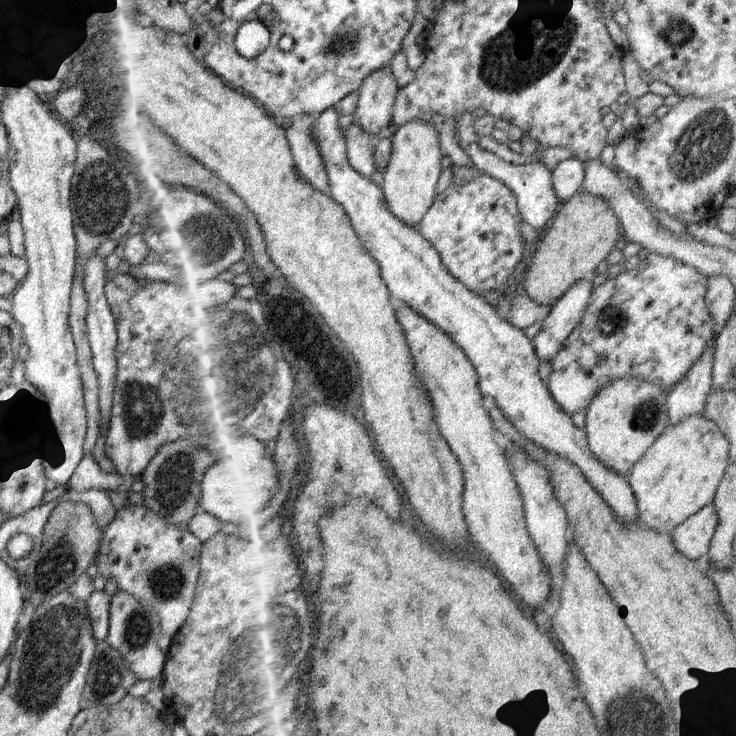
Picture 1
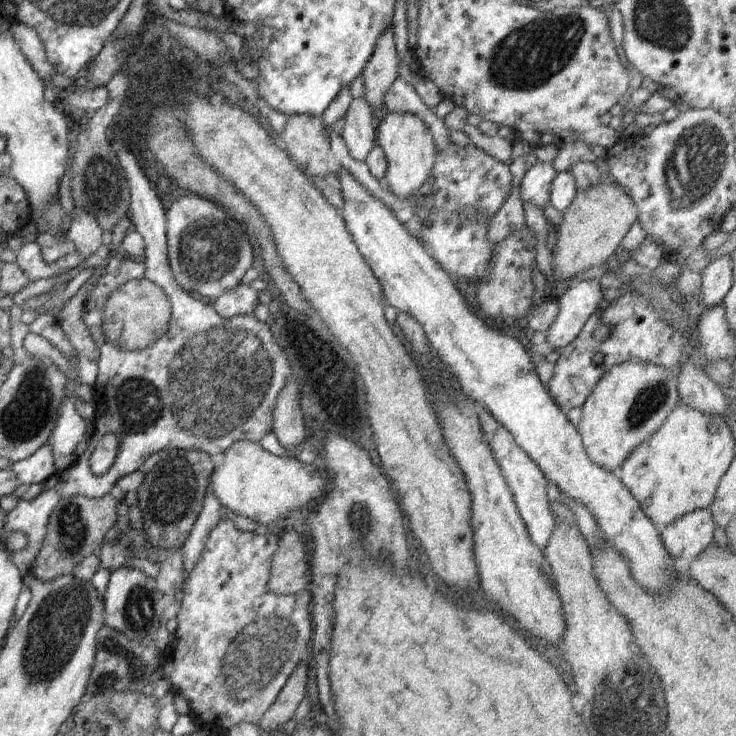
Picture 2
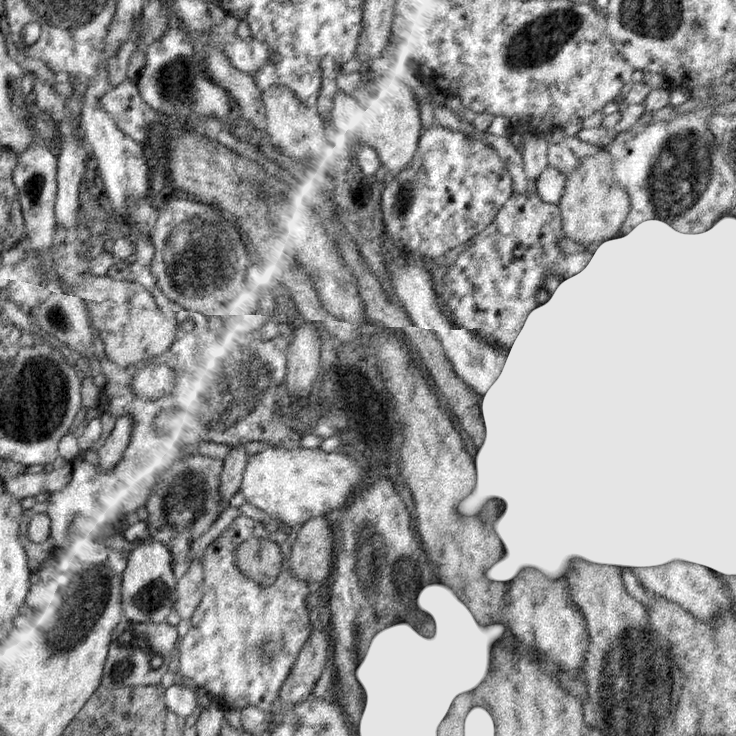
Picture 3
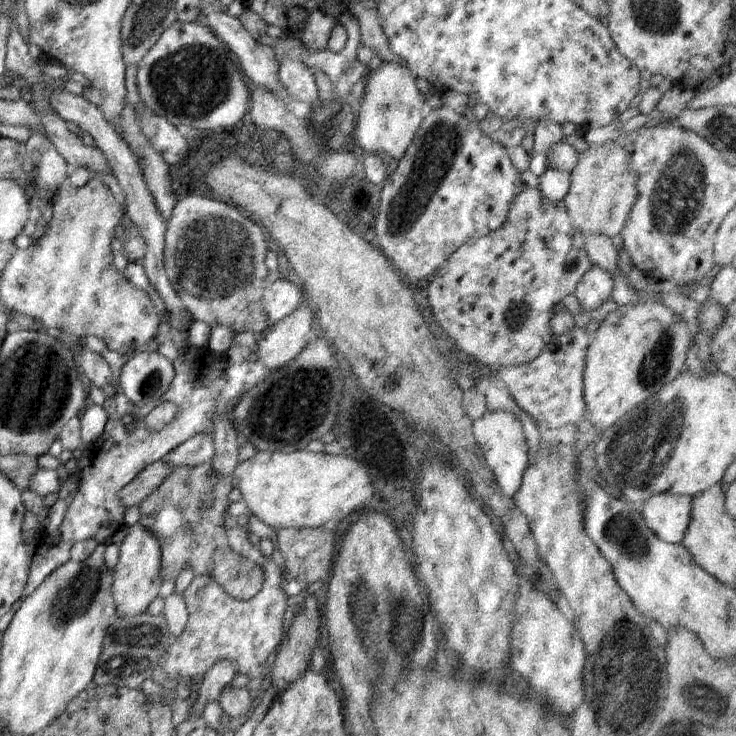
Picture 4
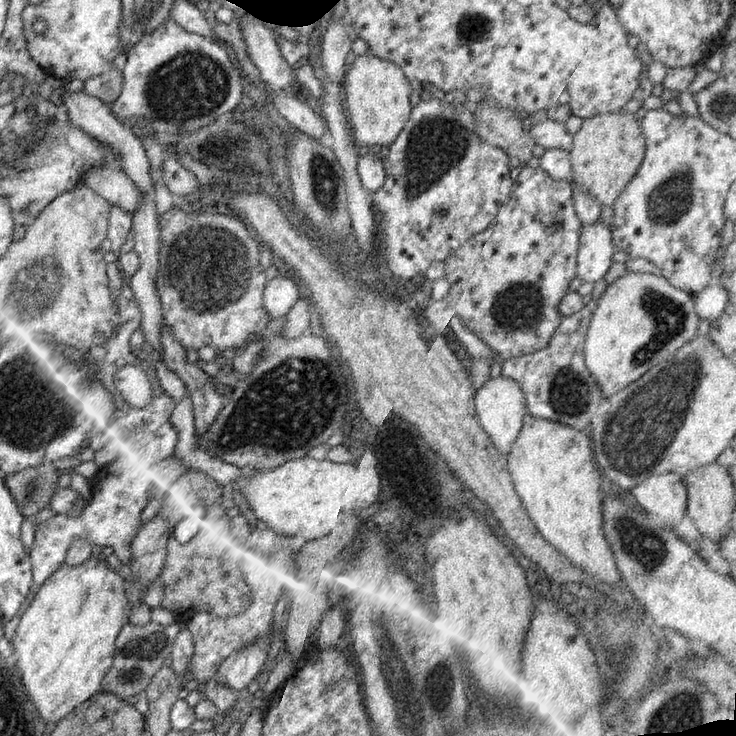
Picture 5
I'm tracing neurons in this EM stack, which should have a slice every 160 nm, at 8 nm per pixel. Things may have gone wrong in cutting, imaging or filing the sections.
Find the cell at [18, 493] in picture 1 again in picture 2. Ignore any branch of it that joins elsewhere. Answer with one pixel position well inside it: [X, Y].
[38, 469]

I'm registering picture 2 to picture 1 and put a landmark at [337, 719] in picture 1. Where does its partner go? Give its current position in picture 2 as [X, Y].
[338, 725]

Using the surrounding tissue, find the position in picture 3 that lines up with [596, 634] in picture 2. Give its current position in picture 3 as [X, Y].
[608, 631]

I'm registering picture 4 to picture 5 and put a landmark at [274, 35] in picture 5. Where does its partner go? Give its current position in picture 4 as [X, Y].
[284, 28]

